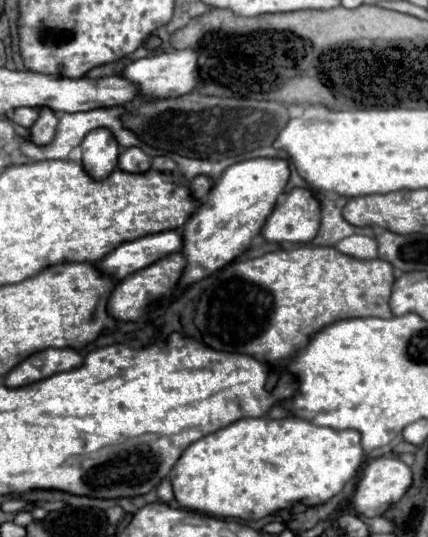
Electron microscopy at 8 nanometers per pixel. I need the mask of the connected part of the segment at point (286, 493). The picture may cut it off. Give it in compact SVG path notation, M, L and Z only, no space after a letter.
M298 417L286 419L240 419L228 427L218 429L192 443L170 473L174 497L184 509L206 513L212 517L234 517L242 521L256 521L274 511L290 509L296 503L320 505L338 495L344 485L356 475L362 463L360 433L354 429L330 429L318 427Z

